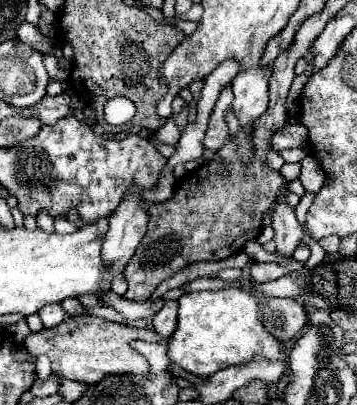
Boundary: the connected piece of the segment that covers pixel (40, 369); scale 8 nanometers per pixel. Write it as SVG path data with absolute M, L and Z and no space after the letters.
M40 355L36 358L36 375L41 380L46 380L52 373L51 362L45 355Z

